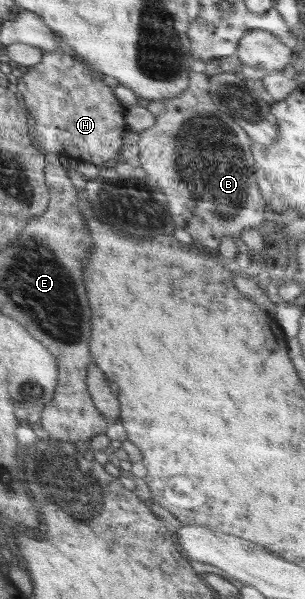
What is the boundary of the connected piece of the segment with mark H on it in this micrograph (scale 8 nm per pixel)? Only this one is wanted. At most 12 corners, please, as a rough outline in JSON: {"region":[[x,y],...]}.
{"region":[[44,52],[17,79],[44,153],[109,165],[128,131],[102,73]]}

